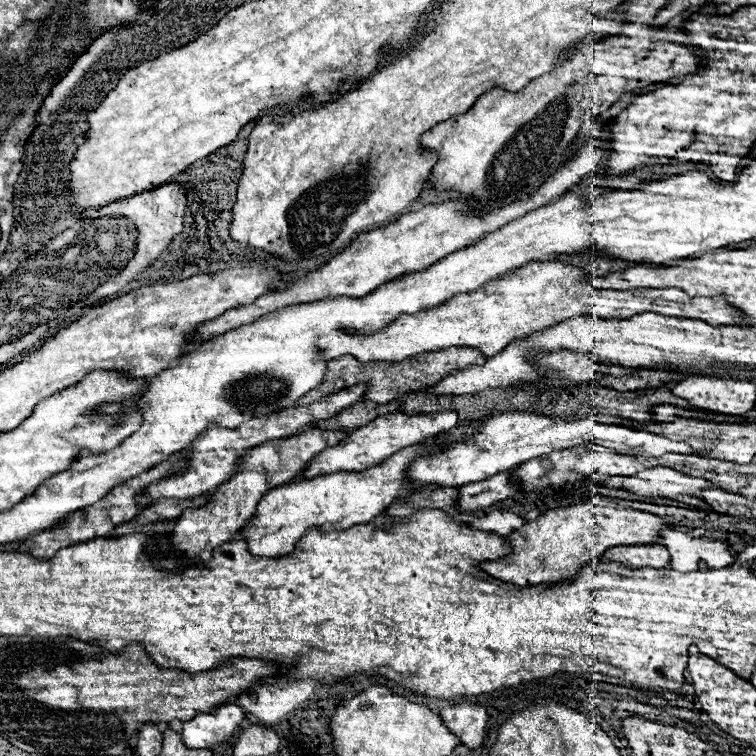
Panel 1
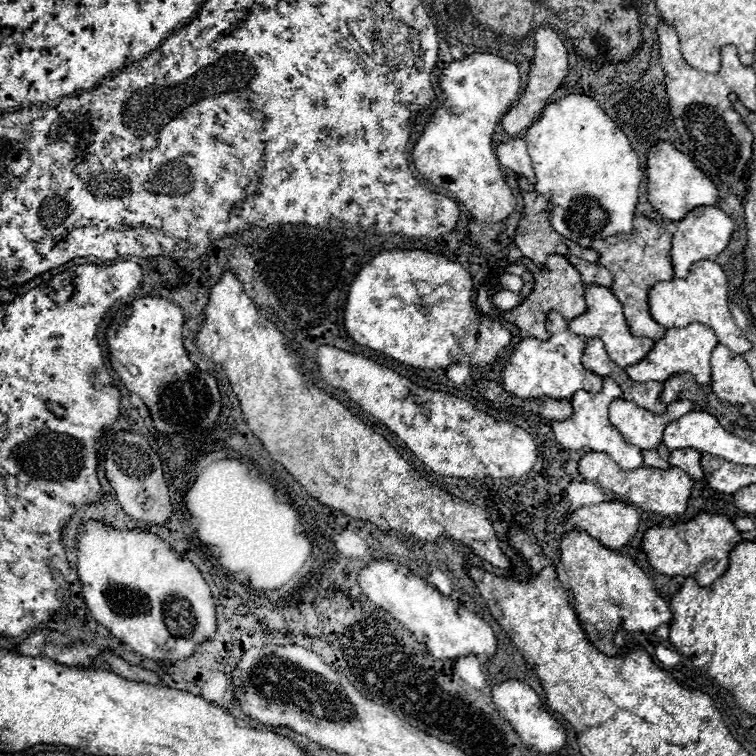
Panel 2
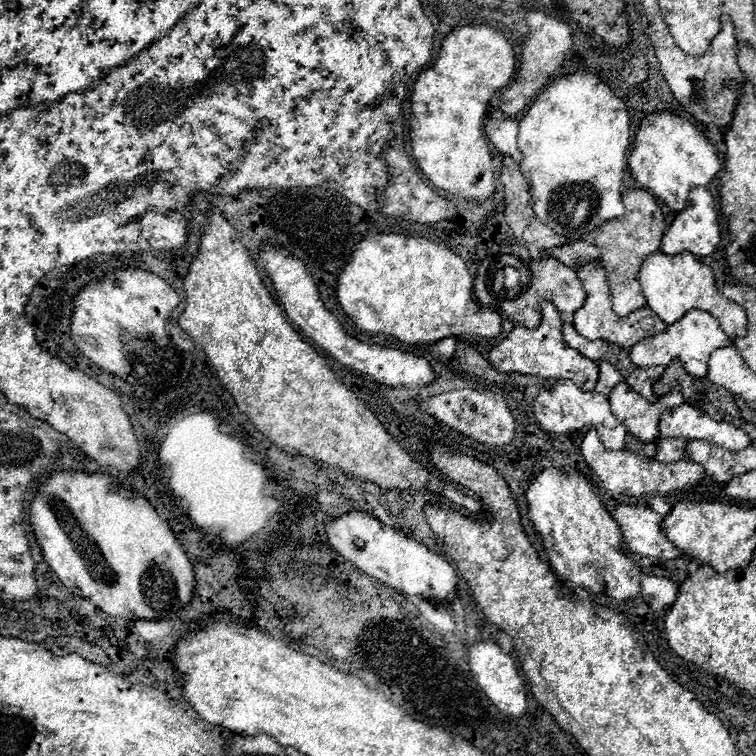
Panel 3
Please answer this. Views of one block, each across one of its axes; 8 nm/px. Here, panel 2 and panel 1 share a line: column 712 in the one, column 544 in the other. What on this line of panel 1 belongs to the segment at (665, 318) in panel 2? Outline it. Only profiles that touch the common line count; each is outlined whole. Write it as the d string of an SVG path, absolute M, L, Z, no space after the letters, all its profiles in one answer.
M530 262L498 280L486 282L474 292L462 292L450 300L424 308L416 314L402 314L386 328L368 336L348 334L342 330L318 336L316 348L324 360L352 354L360 362L402 362L422 352L436 352L450 346L478 348L486 358L502 352L510 342L530 336L532 332L548 330L564 320L576 316L598 316L604 320L628 320L654 308L638 308L640 302L628 302L628 308L608 308L602 300L602 290L594 290L580 268L564 266L560 262Z

